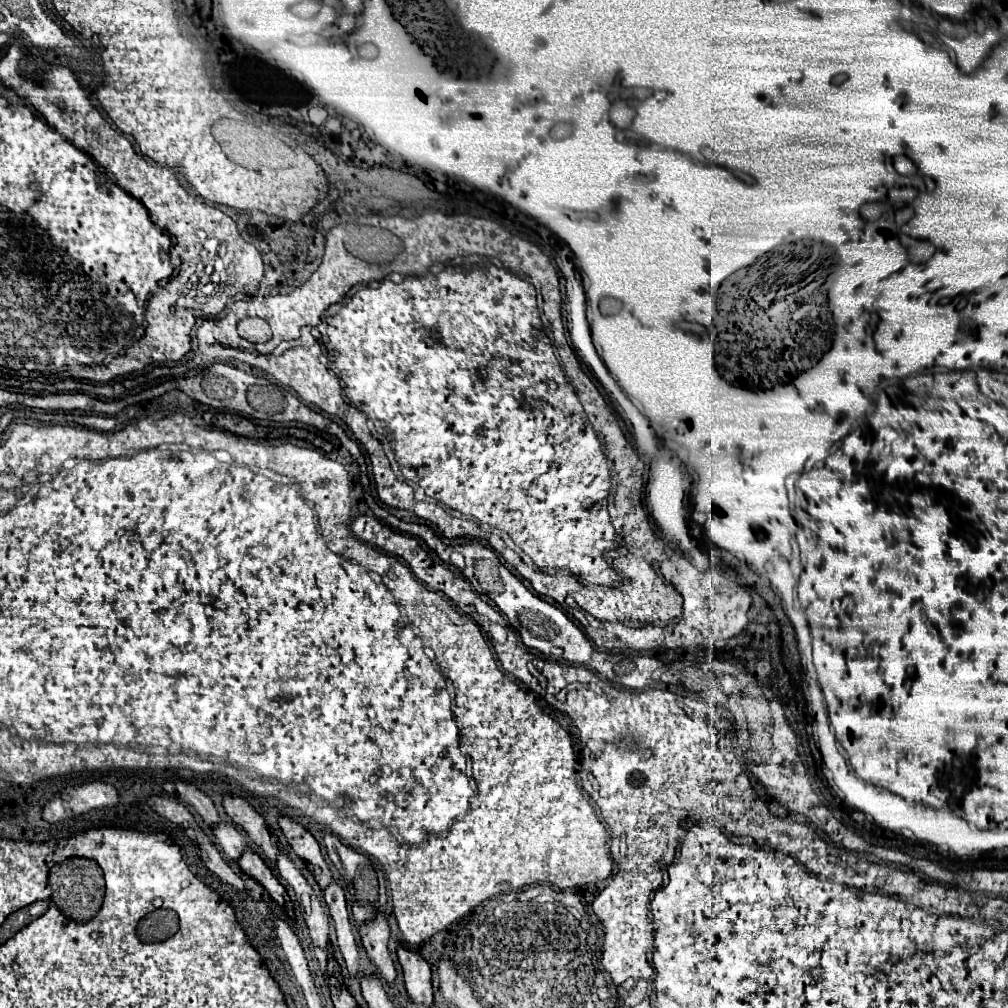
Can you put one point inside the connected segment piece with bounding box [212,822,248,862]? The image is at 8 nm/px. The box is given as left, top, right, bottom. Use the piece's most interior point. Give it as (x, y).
(233, 843)

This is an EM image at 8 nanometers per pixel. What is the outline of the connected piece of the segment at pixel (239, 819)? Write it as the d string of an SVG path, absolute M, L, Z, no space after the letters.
M226 796L224 810L232 818L232 822L238 824L248 834L248 838L252 842L256 842L262 848L262 852L276 864L280 852L270 842L270 830L268 830L264 818L246 800L242 800L238 796Z

